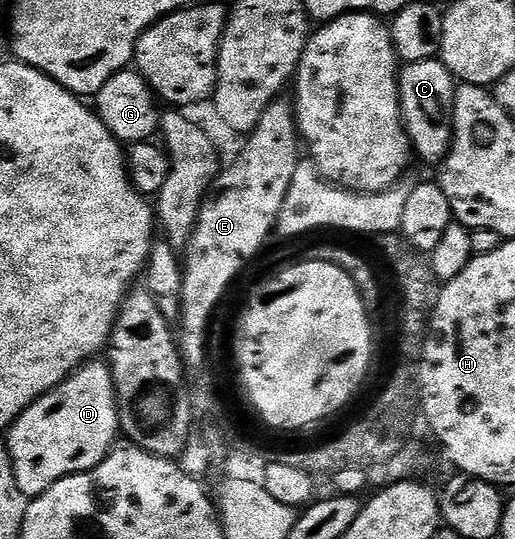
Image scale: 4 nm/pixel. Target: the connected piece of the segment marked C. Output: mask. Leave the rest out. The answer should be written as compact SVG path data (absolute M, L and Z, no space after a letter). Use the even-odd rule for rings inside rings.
M442 60L408 61L399 71L399 106L403 116L403 128L411 140L416 158L427 165L442 165L451 149L455 134L455 90L457 82Z

